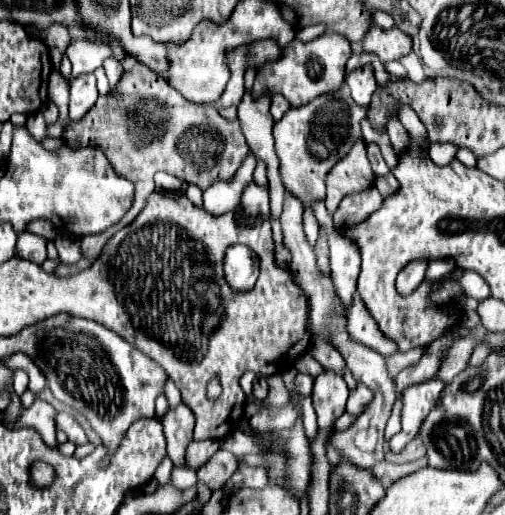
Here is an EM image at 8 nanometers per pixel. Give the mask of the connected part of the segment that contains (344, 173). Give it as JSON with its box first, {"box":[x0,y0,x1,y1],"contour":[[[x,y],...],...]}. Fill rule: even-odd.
{"box":[326,139,374,213],"contour":[[[358,139],[350,149],[350,153],[342,157],[328,173],[326,179],[328,213],[334,213],[346,195],[360,193],[372,185],[374,185],[374,173],[366,157],[366,145],[362,139]]]}

